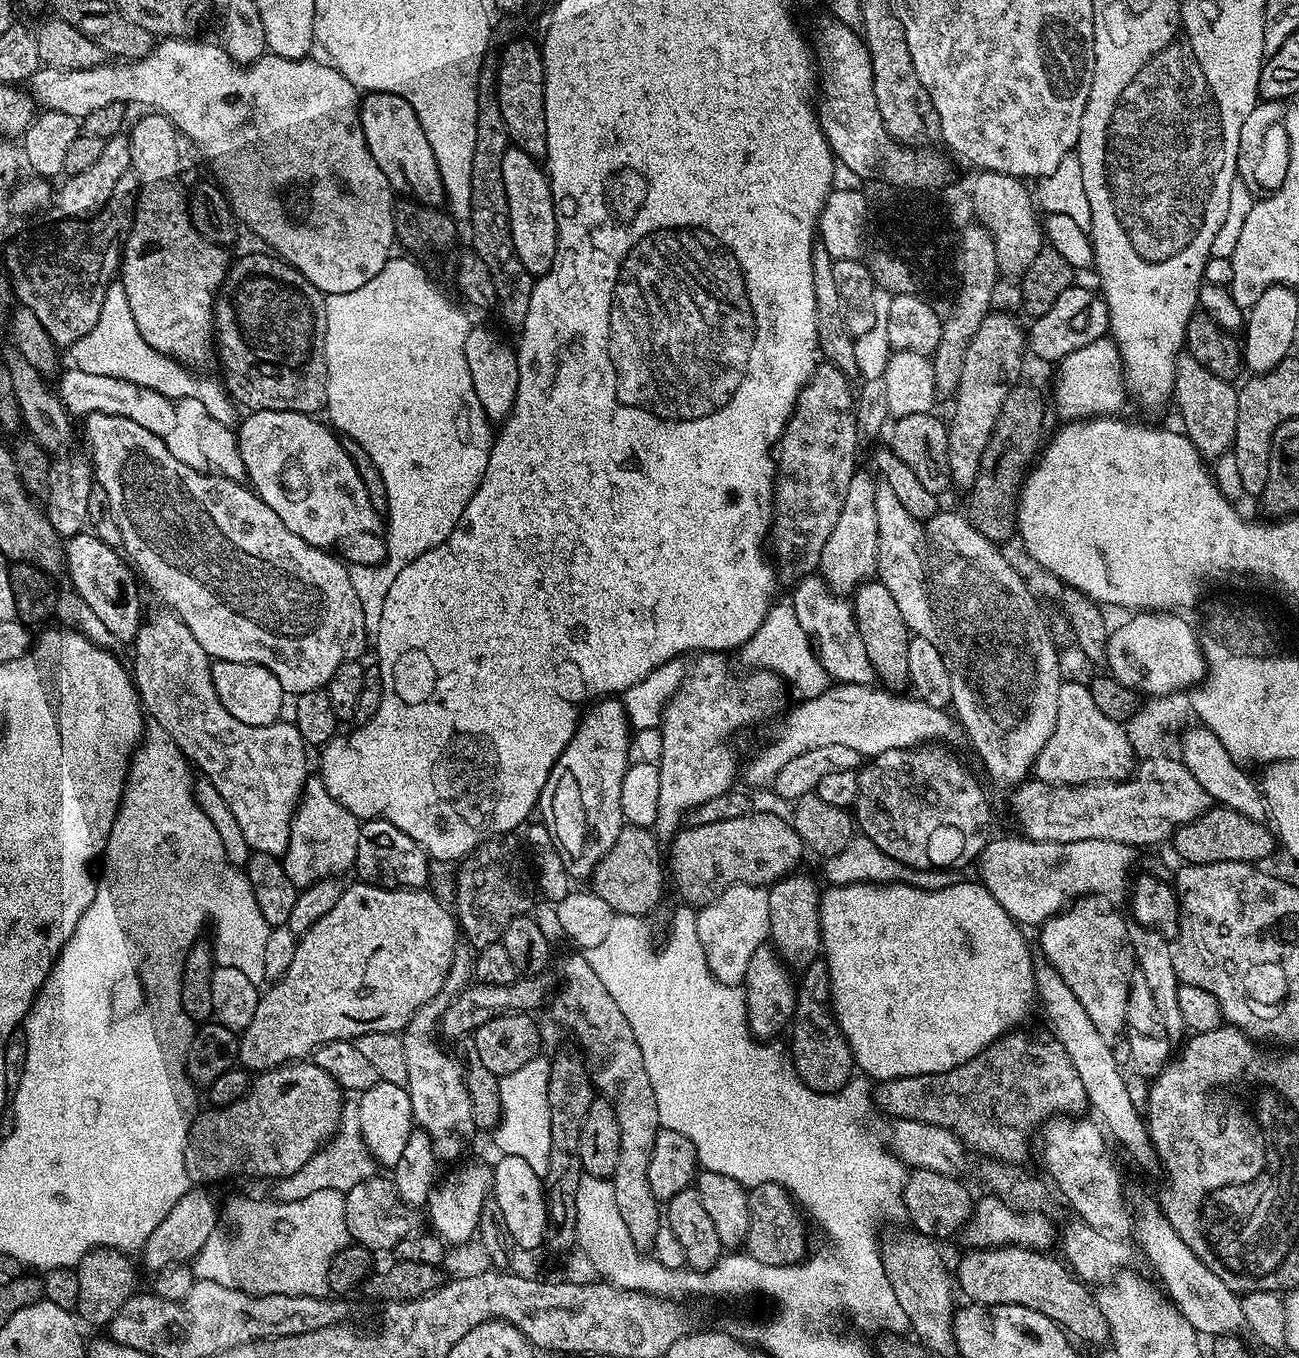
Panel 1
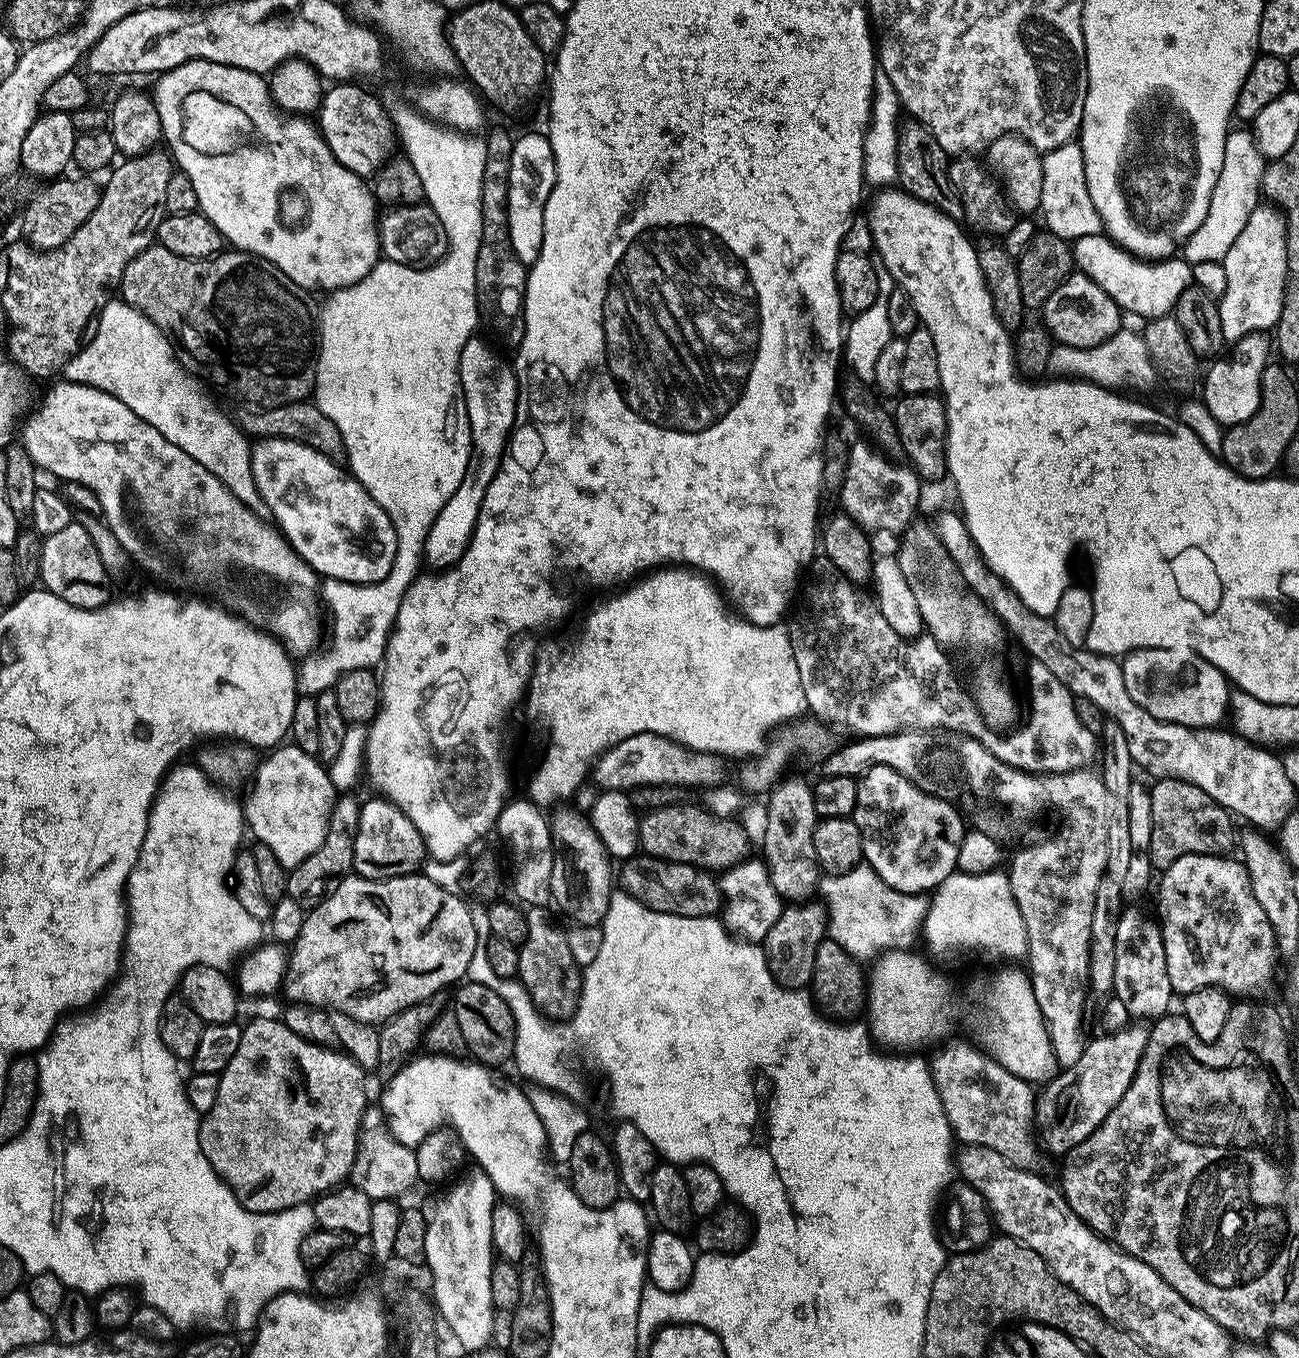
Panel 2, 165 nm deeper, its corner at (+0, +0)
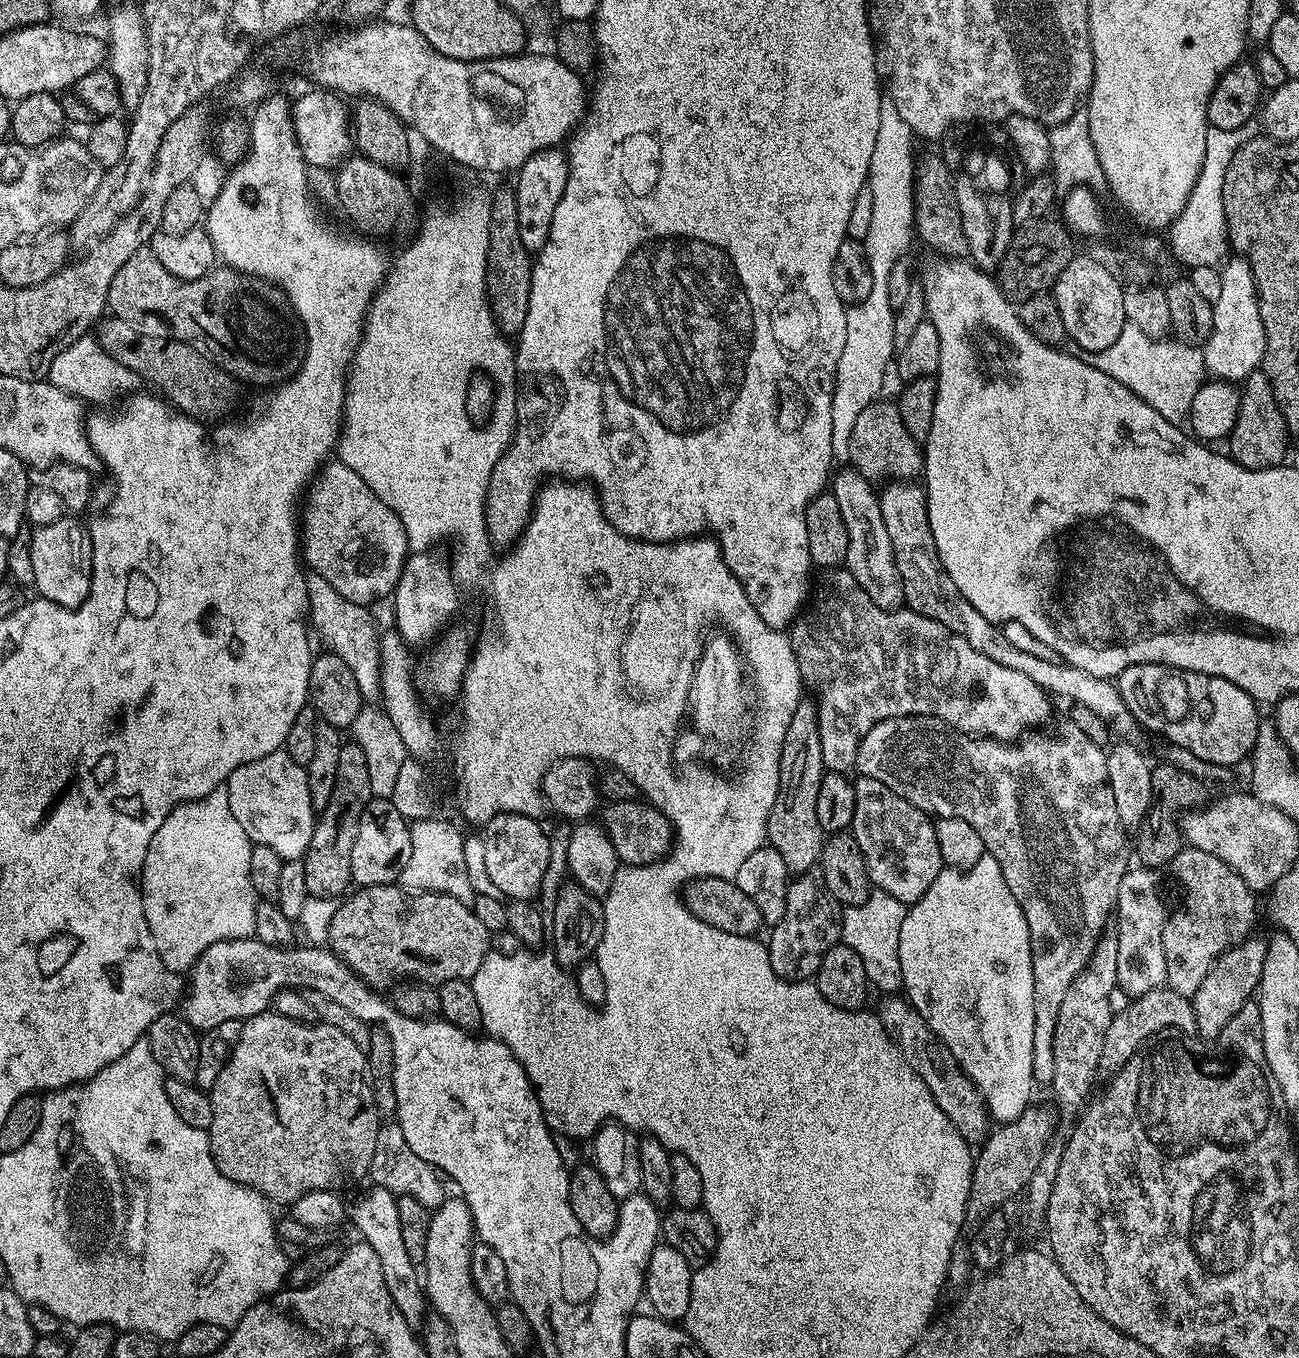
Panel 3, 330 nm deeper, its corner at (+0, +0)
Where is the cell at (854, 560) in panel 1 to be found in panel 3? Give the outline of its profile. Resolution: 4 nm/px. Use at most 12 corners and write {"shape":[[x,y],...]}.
{"shape":[[899,403],[854,422],[848,460],[873,482],[912,480],[924,454]]}

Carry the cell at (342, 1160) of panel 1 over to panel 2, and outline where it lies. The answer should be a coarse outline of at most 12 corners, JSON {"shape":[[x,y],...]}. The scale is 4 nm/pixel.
{"shape":[[365,1107],[350,1173],[371,1200],[418,1184],[413,1149]]}

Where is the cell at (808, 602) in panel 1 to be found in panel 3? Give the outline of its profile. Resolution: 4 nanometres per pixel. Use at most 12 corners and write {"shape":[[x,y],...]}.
{"shape":[[827,569],[790,625],[827,771],[878,722],[1016,742],[1049,693]]}

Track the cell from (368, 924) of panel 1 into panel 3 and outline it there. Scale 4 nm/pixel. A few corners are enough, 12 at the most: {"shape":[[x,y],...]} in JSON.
{"shape":[[360,886],[326,944],[373,989],[471,981],[490,933],[471,907]]}

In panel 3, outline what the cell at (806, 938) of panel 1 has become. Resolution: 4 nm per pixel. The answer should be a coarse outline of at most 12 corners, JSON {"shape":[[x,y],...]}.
{"shape":[[816,705],[786,726],[767,843],[789,873],[817,867],[825,774]]}

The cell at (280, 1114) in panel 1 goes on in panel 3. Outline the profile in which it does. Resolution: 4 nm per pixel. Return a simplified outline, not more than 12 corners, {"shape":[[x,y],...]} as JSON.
{"shape":[[247,1017],[210,1089],[226,1178],[284,1206],[372,1171],[365,1049]]}

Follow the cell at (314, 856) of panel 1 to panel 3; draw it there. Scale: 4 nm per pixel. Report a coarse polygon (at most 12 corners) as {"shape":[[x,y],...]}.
{"shape":[[283,750],[228,775],[230,810],[283,861],[310,846],[318,809]]}

